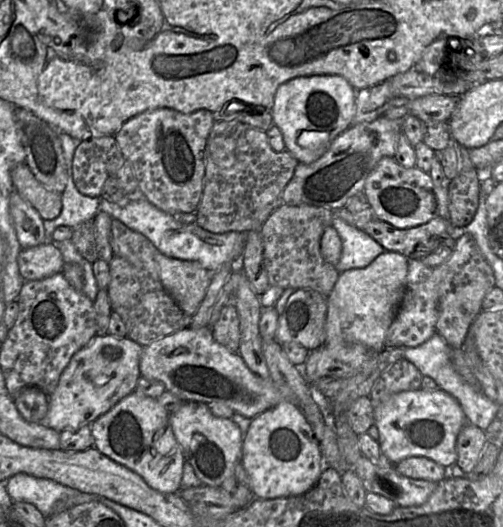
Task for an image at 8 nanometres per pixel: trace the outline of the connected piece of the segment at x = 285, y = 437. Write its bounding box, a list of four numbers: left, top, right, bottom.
[241,401,323,498]

